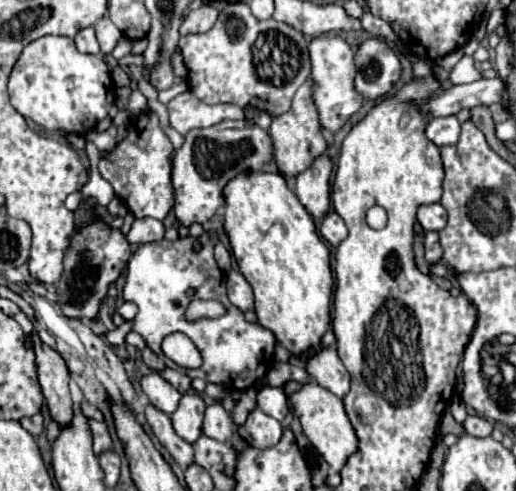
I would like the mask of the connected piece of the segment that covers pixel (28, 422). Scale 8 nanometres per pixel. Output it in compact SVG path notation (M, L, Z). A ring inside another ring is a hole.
M35 414L35 416L31 416L31 418L23 418L23 420L21 420L21 426L23 426L29 434L39 436L39 434L43 432L43 416L41 416L41 414Z

